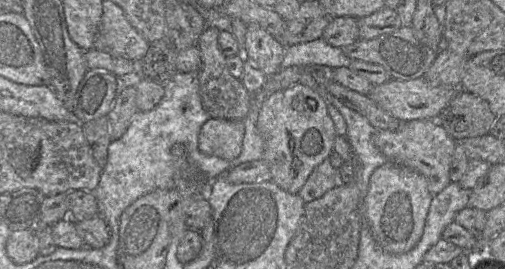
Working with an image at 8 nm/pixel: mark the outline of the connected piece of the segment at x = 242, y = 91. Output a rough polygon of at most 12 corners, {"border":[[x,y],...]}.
{"border":[[217,28],[197,43],[210,118],[242,121],[252,95],[228,71]]}

